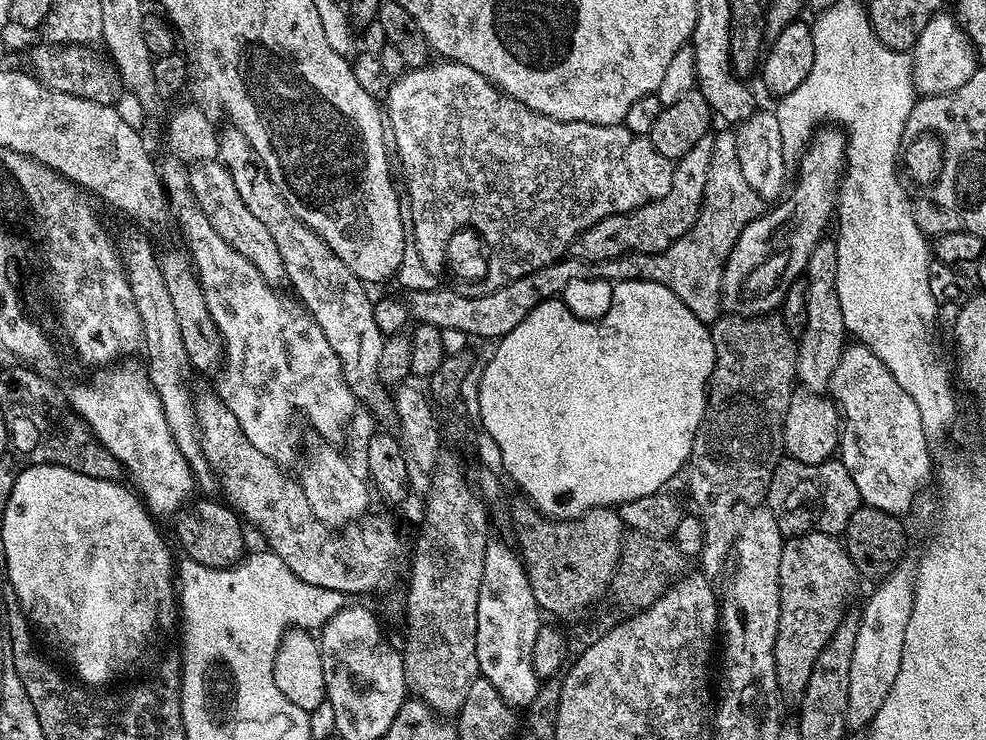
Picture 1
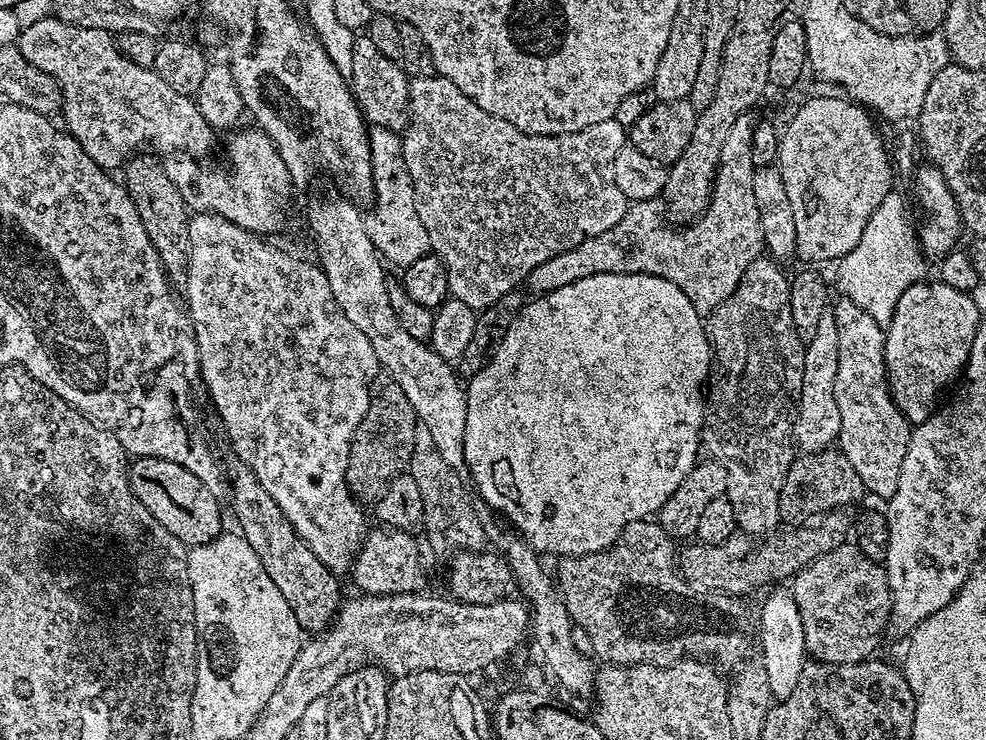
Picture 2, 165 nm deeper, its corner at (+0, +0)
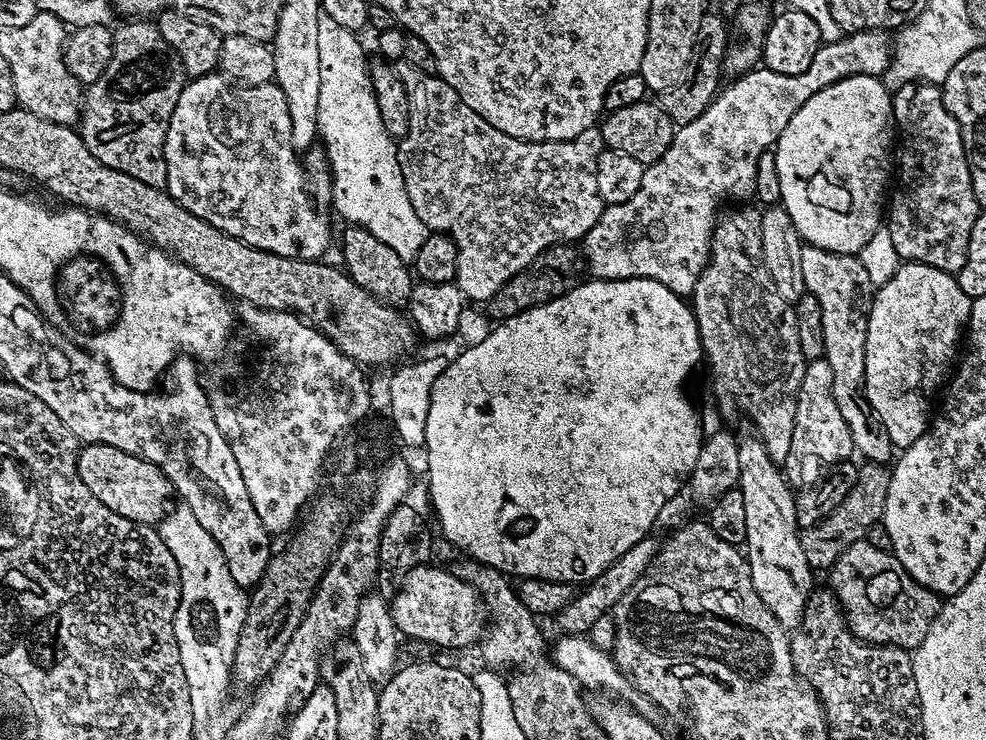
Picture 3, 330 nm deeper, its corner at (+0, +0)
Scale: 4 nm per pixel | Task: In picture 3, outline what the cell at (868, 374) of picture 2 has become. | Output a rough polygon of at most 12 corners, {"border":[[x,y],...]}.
{"border":[[802,248],[818,298],[834,402],[865,461],[888,464],[864,396],[874,285],[859,255]]}

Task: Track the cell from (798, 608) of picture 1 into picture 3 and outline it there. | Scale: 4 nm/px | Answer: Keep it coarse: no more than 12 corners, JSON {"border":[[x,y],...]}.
{"border":[[854,542],[830,590],[867,644],[914,649],[941,597],[891,551]]}

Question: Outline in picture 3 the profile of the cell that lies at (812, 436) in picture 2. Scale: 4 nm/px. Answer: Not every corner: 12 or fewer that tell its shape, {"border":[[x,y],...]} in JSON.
{"border":[[807,361],[794,438],[782,462],[793,489],[811,488],[853,452],[834,402],[834,373]]}

